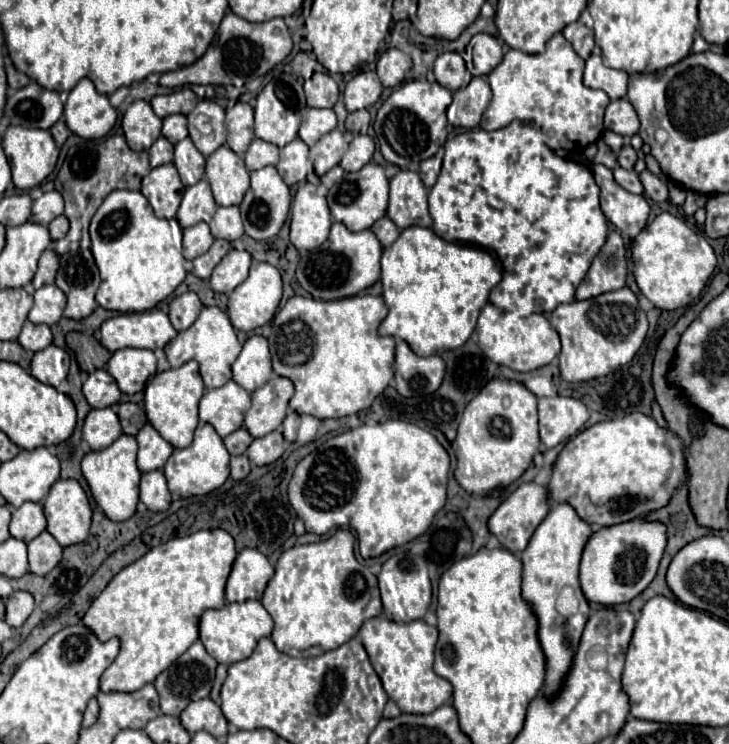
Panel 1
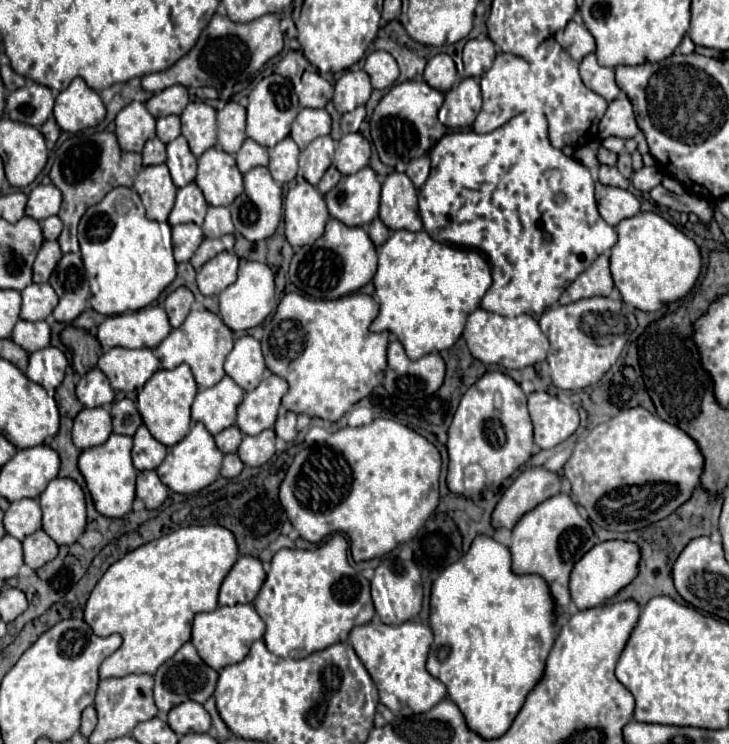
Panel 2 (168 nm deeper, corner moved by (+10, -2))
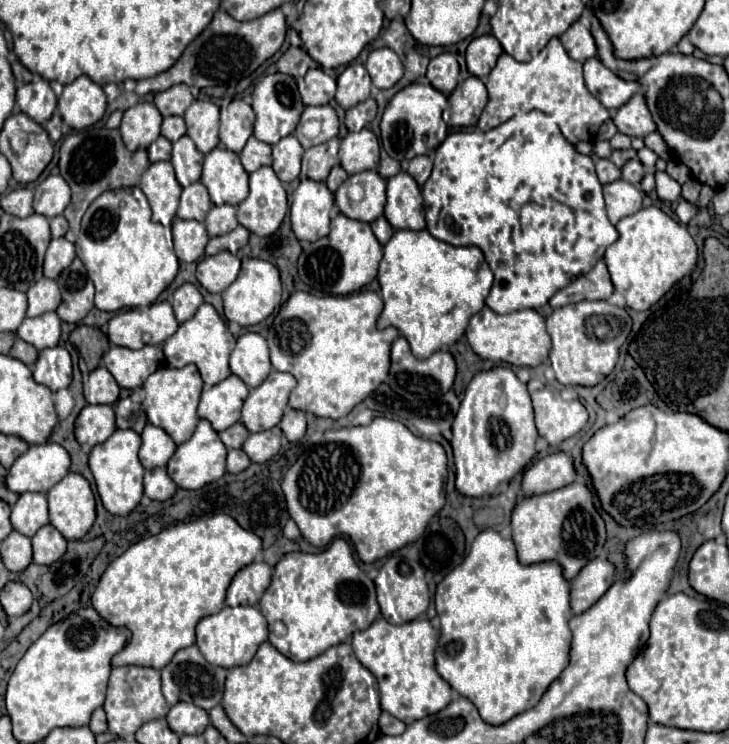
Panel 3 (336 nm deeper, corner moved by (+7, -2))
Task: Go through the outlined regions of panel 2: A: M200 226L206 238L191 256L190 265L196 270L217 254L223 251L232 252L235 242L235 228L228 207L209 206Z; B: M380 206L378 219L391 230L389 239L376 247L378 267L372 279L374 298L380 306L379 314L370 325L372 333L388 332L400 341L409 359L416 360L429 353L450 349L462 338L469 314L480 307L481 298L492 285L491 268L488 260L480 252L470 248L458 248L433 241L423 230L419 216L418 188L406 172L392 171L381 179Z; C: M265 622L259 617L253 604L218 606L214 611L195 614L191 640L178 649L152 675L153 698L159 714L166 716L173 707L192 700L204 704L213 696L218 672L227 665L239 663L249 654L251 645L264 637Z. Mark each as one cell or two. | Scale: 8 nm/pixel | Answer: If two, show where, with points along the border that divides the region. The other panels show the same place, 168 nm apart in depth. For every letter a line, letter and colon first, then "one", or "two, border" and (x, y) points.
A: two, border (233, 234), (229, 233), (215, 238), (206, 238)
B: two, border (422, 230), (413, 231), (400, 228), (391, 231)
C: two, border (189, 642), (196, 652), (218, 671)

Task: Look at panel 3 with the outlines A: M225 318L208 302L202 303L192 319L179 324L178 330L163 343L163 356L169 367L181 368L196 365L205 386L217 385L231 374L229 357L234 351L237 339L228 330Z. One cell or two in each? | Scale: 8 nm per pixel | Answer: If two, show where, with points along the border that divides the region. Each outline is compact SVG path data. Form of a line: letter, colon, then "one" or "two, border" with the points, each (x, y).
A: one

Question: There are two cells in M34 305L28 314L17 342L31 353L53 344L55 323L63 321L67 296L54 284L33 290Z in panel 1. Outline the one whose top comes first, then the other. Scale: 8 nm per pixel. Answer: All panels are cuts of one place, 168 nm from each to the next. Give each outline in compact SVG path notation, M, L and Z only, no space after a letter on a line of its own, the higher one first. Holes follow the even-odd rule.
M54 284L42 285L40 289L33 290L34 305L28 314L28 320L35 324L50 325L55 328L55 323L63 321L64 306L67 296Z
M26 320L16 340L26 351L34 353L53 344L53 333L54 329L50 325L35 324Z

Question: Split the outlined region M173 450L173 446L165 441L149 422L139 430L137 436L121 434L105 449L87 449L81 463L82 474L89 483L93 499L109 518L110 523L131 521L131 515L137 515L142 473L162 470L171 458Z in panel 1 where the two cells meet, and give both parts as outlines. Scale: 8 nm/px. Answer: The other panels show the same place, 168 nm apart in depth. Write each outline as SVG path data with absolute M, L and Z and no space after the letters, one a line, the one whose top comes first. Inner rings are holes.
M149 422L139 430L136 441L138 443L136 462L142 473L162 470L174 450Z
M121 434L109 447L100 449L100 451L87 449L86 455L83 457L82 474L89 483L93 499L109 518L110 523L131 521L131 515L138 513L142 471L139 471L137 467L137 452L136 436Z

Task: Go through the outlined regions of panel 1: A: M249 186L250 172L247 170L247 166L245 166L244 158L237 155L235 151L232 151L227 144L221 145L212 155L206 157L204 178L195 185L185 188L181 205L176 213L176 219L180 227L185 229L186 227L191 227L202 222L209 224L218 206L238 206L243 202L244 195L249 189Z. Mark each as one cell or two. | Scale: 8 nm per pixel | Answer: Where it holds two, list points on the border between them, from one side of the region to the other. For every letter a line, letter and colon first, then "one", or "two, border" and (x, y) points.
A: two, border (204, 177), (210, 186), (212, 197), (217, 206)

